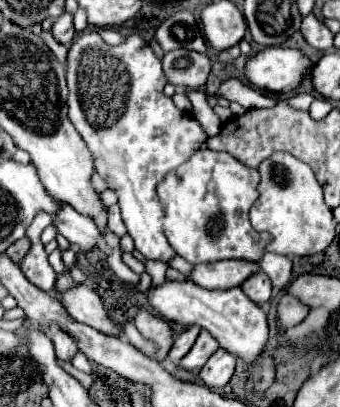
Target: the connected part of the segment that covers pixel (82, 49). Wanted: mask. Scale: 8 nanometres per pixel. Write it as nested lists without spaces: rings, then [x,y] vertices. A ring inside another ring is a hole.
[[[83,31],[73,39],[69,47],[69,119],[93,155],[95,173],[99,173],[105,179],[107,187],[117,195],[123,223],[133,237],[135,247],[145,255],[145,259],[159,259],[169,263],[175,251],[163,233],[165,211],[163,203],[157,197],[157,185],[165,179],[165,175],[169,175],[169,171],[175,171],[181,163],[185,163],[193,151],[197,151],[201,143],[207,141],[207,135],[191,115],[177,109],[175,103],[163,95],[165,85],[167,79],[161,69],[161,59],[153,53],[151,45],[139,33],[127,35],[121,45],[107,45],[97,33]]]

